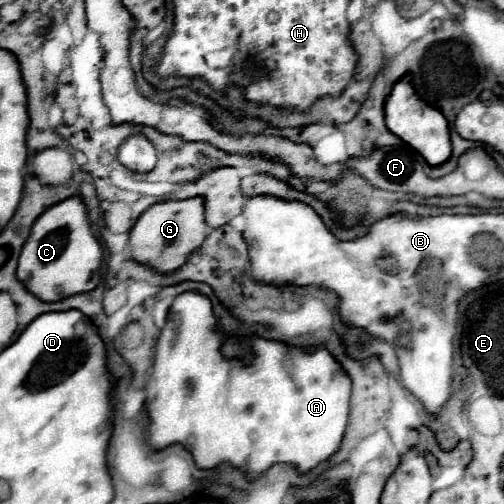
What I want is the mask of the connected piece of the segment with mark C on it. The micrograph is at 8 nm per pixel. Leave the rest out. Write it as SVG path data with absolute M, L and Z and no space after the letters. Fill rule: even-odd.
M70 196L50 206L34 222L18 260L18 278L24 280L26 288L34 296L40 296L40 300L56 302L72 294L94 290L100 282L100 264L102 246L92 234L86 204L80 196Z

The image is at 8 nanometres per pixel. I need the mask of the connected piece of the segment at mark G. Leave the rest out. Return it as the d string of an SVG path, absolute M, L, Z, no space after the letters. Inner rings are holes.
M194 196L186 200L166 200L152 204L140 214L134 228L130 230L130 250L136 262L150 266L156 272L174 272L184 264L188 252L194 252L208 236L210 226L204 220L204 198Z

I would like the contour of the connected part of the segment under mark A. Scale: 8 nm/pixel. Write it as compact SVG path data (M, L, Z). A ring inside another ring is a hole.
M188 290L174 298L166 326L160 330L154 348L154 372L146 390L146 406L150 414L150 444L160 450L174 442L184 444L200 468L214 468L220 462L230 462L250 476L258 476L276 462L294 464L300 472L308 472L316 464L328 460L342 442L348 422L348 400L352 380L336 362L332 352L318 344L312 350L290 346L278 340L250 336L254 350L250 364L228 360L220 348L228 334L218 328L218 318L212 310L212 300L200 292Z

